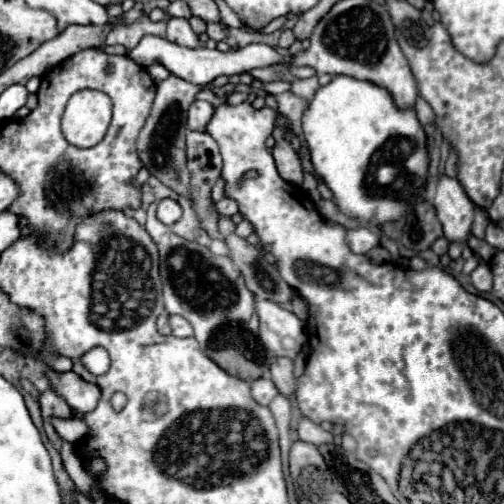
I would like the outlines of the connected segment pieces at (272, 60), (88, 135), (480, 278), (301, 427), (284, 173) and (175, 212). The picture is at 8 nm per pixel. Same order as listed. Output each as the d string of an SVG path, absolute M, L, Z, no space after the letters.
M146 35L140 45L128 53L138 65L142 67L150 67L154 63L160 63L164 65L170 73L178 75L180 79L186 79L194 85L206 85L210 81L214 81L216 77L220 75L226 75L226 77L232 77L232 75L240 75L240 73L246 73L246 71L252 71L256 67L270 67L270 65L276 65L276 63L282 63L282 57L278 55L278 51L270 45L246 45L246 47L240 47L236 51L218 51L218 49L206 49L206 47L198 47L198 49L188 49L188 47L180 47L176 43L170 43L168 39L162 39L162 37L154 37L154 35Z
M78 91L70 97L62 115L62 133L74 147L94 147L108 131L112 99L102 91Z
M486 263L478 265L478 267L470 273L470 277L472 277L472 285L474 285L478 291L490 291L490 289L492 289L492 271L490 271L490 267L488 267Z
M302 417L298 423L298 435L302 441L314 443L314 445L324 445L324 443L332 443L332 433L320 429L320 425L312 423L310 419Z
M284 135L282 139L276 139L276 145L272 149L272 155L276 159L276 167L278 167L278 173L284 181L288 183L296 183L296 185L302 185L304 181L304 169L302 169L302 163L300 163L300 157L298 153L292 149L292 145L288 141L284 141Z
M162 199L158 203L158 219L164 223L164 225L172 225L180 219L182 215L182 209L180 205L174 201L174 199Z

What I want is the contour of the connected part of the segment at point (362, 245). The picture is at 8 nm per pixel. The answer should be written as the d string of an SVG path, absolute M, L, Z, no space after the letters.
M360 225L356 229L348 229L346 231L346 241L348 241L348 247L354 251L354 253L360 253L360 255L366 255L370 249L378 247L380 241L378 241L378 233L372 231L370 227L366 225Z

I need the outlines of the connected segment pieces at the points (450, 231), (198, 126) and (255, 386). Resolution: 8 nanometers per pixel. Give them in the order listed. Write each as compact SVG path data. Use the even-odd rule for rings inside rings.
M442 175L436 185L434 195L436 215L444 227L444 237L448 241L466 243L472 231L472 217L474 217L474 203L458 183L458 179Z
M194 101L188 111L188 129L206 131L206 125L212 119L212 113L214 113L214 107L208 101Z
M260 377L260 379L254 379L252 381L252 397L260 403L260 405L268 405L274 397L276 397L278 389L274 387L272 379L268 377Z

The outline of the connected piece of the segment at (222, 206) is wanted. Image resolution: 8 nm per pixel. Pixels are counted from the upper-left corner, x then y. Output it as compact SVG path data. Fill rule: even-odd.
M224 197L222 201L218 201L216 207L218 207L218 211L220 211L222 215L228 215L228 217L232 217L234 213L238 213L238 201L234 201L234 199L230 199L230 197Z

